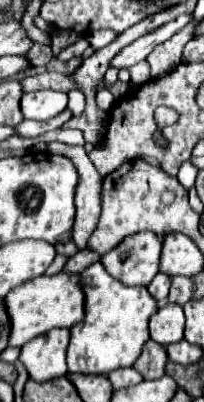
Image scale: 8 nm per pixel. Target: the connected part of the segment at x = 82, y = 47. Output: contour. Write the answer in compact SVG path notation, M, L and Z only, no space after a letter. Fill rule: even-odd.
M82 35L76 43L72 43L72 45L68 45L64 51L60 51L60 55L58 55L58 59L60 61L70 61L70 59L74 59L74 57L80 57L84 51L86 51L86 47L88 47L90 43L86 41L86 37Z

